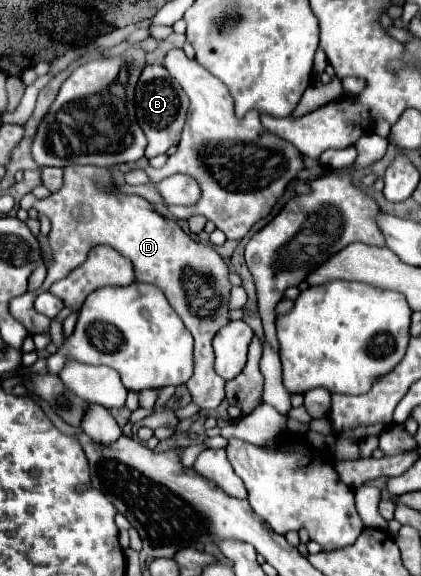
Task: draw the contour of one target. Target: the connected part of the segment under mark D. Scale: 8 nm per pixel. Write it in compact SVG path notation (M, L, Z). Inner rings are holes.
M69 166L65 168L59 192L47 198L35 198L29 193L20 201L20 208L35 208L51 220L49 240L55 264L47 266L47 278L41 290L49 290L53 282L65 278L71 270L83 264L91 246L109 244L119 250L133 262L137 282L159 286L171 308L193 334L195 374L187 382L187 388L201 411L213 410L225 398L225 380L213 370L215 356L211 342L217 330L229 324L229 296L233 288L229 282L229 268L213 246L195 242L175 220L161 216L151 202L141 196L113 196L107 192L109 186L113 186L113 180L107 168Z

